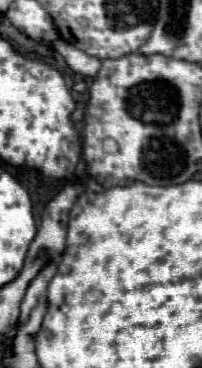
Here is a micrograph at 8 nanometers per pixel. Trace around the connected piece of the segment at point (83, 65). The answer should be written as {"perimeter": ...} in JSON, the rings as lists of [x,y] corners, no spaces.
{"perimeter":[[[64,39],[54,41],[54,51],[60,53],[66,59],[66,63],[70,65],[70,69],[80,73],[82,77],[96,77],[98,71],[100,71],[100,59],[82,53],[80,49],[66,43]]]}

